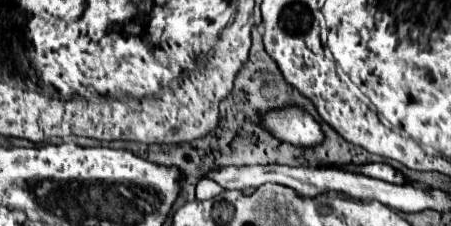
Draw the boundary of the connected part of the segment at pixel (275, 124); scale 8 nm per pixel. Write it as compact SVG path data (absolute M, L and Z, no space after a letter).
M283 109L283 111L269 111L267 121L263 121L267 125L267 129L279 137L281 141L291 141L293 145L305 145L311 147L319 141L323 141L323 131L319 127L319 123L305 113L303 109Z

